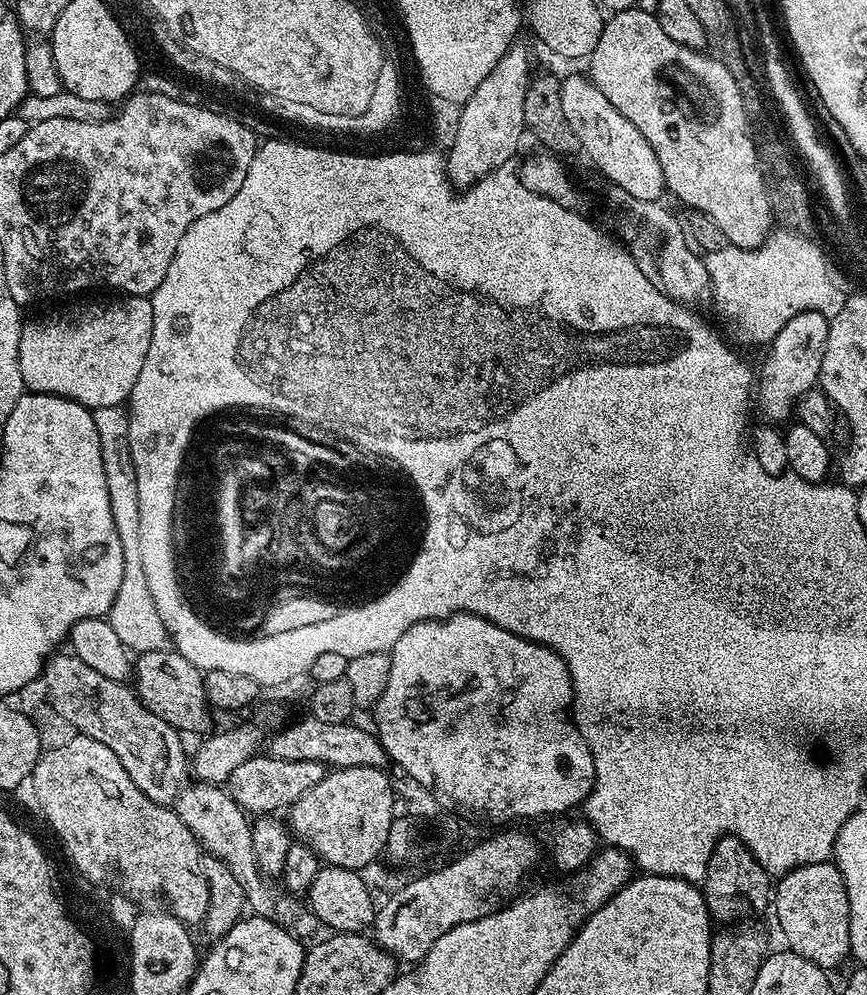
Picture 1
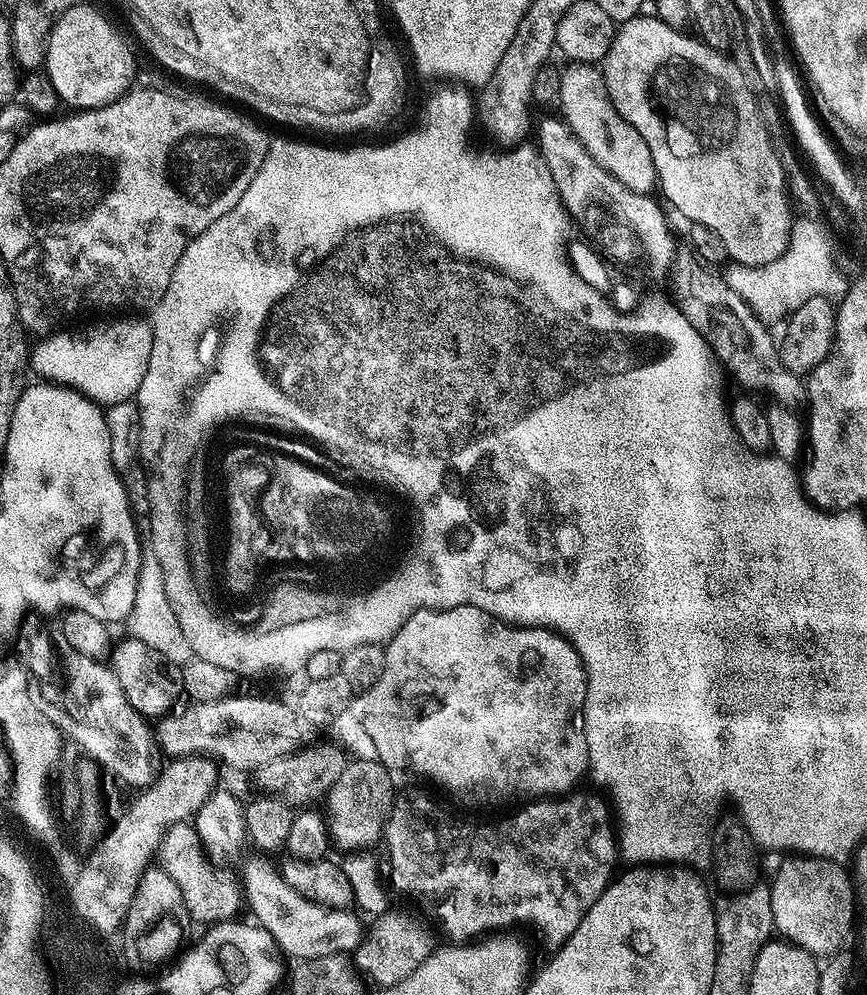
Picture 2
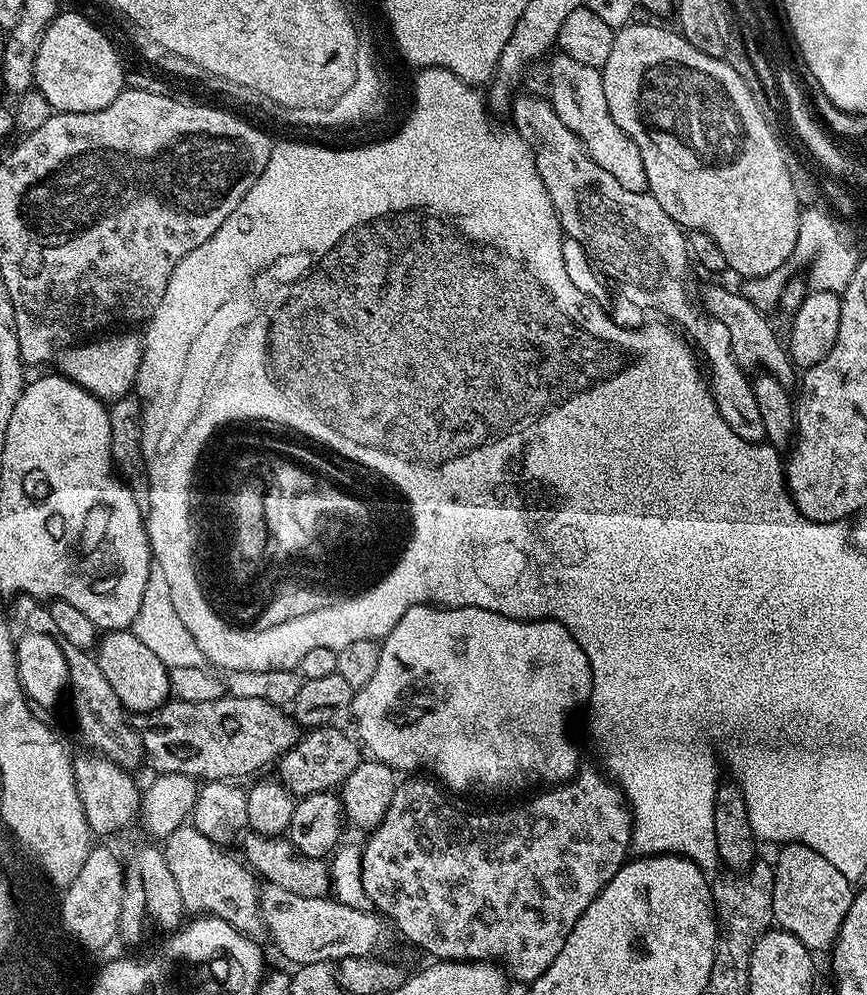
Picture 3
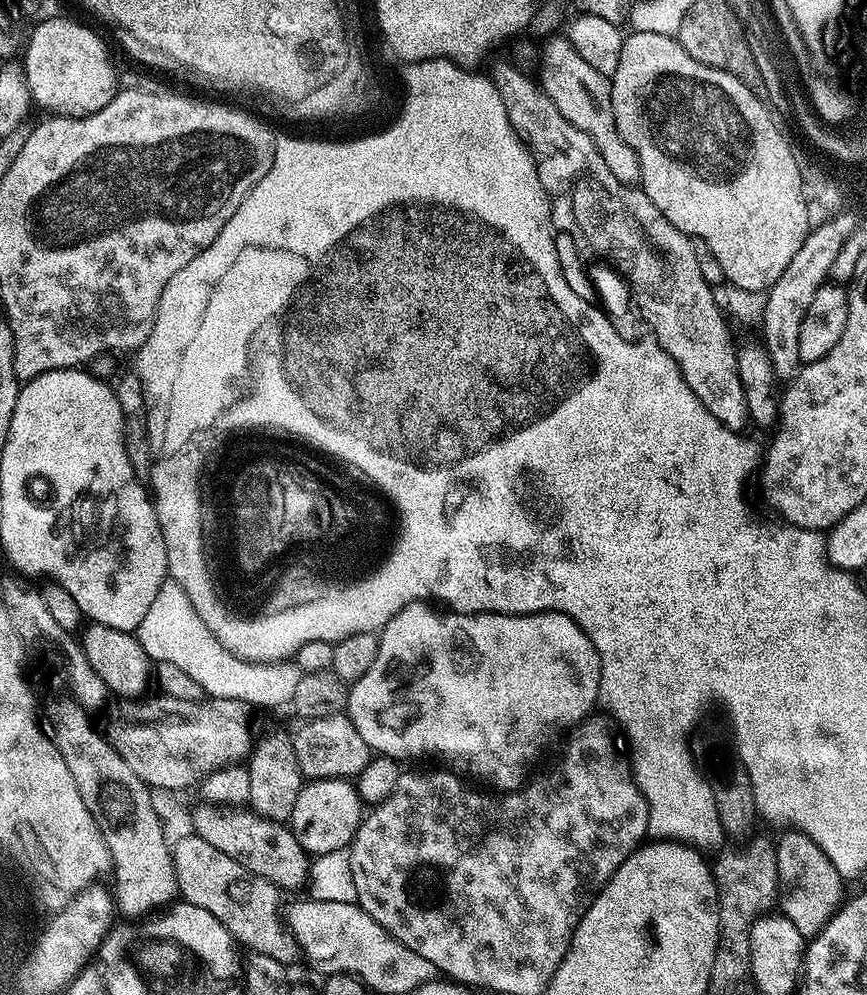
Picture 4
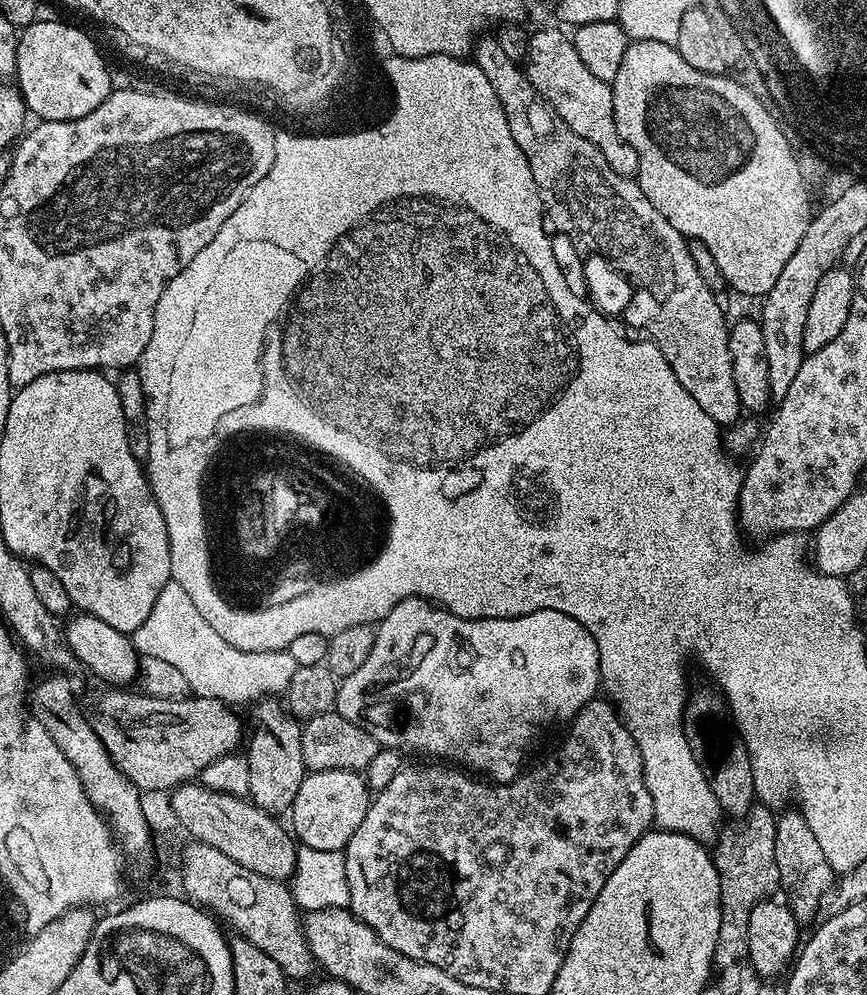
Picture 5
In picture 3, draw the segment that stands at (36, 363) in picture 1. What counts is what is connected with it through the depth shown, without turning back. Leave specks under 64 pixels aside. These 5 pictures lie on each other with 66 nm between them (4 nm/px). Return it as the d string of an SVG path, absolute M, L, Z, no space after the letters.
M112 330L81 344L84 344L81 348L68 346L59 353L59 375L67 376L78 386L85 388L89 394L105 402L121 400L137 387L140 363L144 357L144 342L139 331Z

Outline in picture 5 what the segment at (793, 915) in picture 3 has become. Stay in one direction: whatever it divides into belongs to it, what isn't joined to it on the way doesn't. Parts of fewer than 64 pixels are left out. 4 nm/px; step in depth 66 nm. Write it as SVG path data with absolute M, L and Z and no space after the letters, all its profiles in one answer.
M784 810L776 816L776 833L774 834L774 858L778 862L778 874L780 875L779 887L784 888L788 909L796 916L797 921L812 920L821 911L825 896L834 887L834 873L830 862L826 862L826 854L822 854L822 846L818 846L818 838L814 838L806 818L799 810Z

